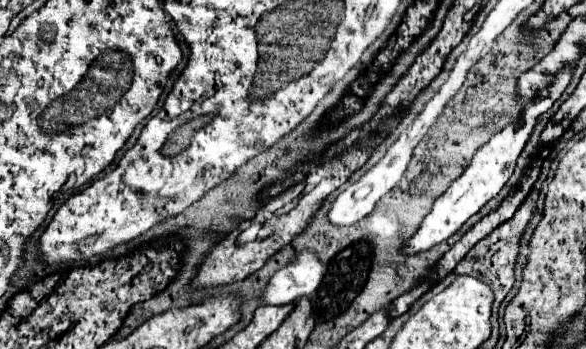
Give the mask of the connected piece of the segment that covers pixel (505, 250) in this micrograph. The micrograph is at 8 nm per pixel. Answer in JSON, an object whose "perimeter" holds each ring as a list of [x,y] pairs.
{"perimeter":[[[539,182],[533,186],[533,190],[529,192],[529,196],[525,198],[525,202],[519,206],[519,210],[515,212],[515,216],[511,220],[507,220],[505,224],[501,224],[499,228],[495,228],[487,238],[483,238],[481,242],[477,242],[473,246],[473,250],[465,256],[463,262],[457,264],[457,268],[441,282],[441,290],[445,288],[445,282],[447,280],[453,280],[455,274],[469,274],[469,276],[475,276],[479,278],[481,282],[485,282],[487,286],[493,288],[493,294],[495,294],[495,302],[493,302],[493,314],[497,314],[497,308],[501,306],[503,298],[509,294],[509,290],[513,288],[513,282],[515,282],[515,262],[519,258],[519,242],[521,242],[521,236],[525,232],[525,228],[529,226],[531,218],[533,218],[533,212],[535,212],[535,204],[537,204],[537,198],[539,198]]]}

